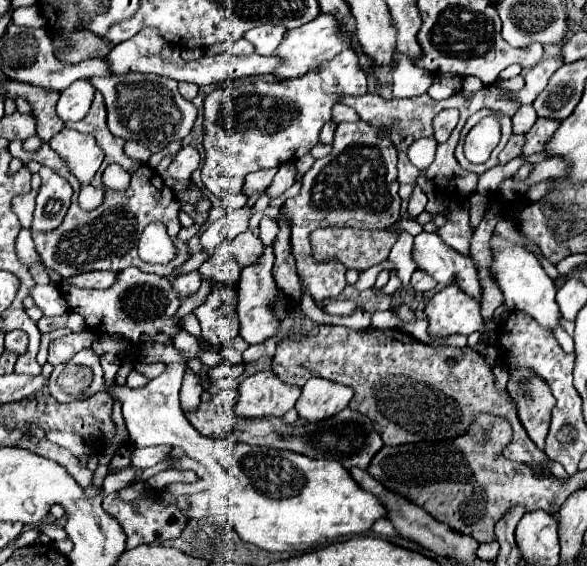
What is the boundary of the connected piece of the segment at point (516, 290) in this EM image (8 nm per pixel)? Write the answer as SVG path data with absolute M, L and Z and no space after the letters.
M493 235L491 241L491 251L493 251L493 263L489 267L491 271L491 277L493 281L497 283L497 287L501 289L503 297L505 297L505 305L511 309L511 311L523 311L527 315L531 315L539 325L547 327L547 329L553 329L559 325L559 307L557 307L557 301L555 301L555 283L553 279L547 277L547 273L543 271L541 263L537 261L537 257L527 251L523 245L515 243L515 241L509 241L509 239L503 239L499 235Z

